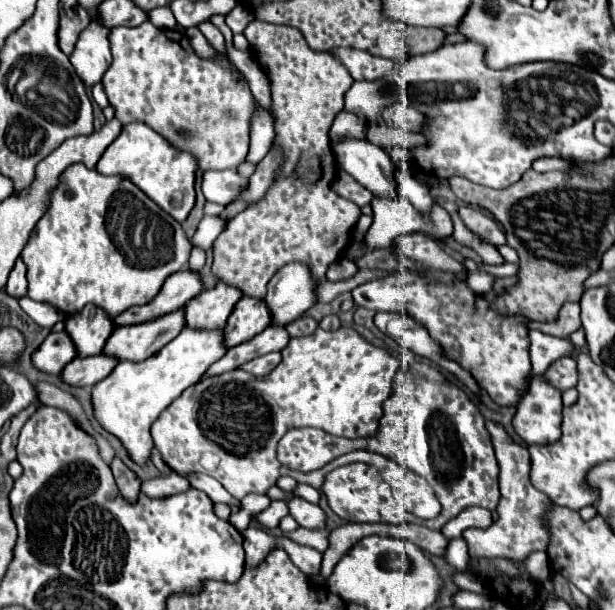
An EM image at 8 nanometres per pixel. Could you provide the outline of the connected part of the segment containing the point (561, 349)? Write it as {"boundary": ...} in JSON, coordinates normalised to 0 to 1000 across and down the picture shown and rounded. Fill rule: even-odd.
{"boundary":[[[862,541],[859,554],[862,554],[865,607],[862,607],[859,620],[855,620],[855,626],[862,626],[875,613],[885,613],[891,607],[891,597],[898,597],[901,590],[907,590],[914,584],[927,584],[927,587],[940,584],[937,567],[927,557],[891,551],[891,548],[875,544],[875,541]]]}

